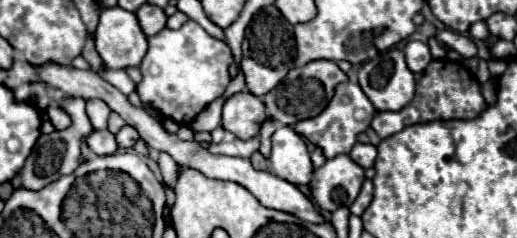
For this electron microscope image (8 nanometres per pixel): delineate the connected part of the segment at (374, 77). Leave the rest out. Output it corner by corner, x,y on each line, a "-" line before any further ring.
396,47
380,53
378,57
370,59
366,63
362,63
360,73
358,73
358,83
378,111
398,111
398,109
402,109
404,105
408,105
408,101
412,101
414,89
416,89
414,73
406,65
404,51
400,51

